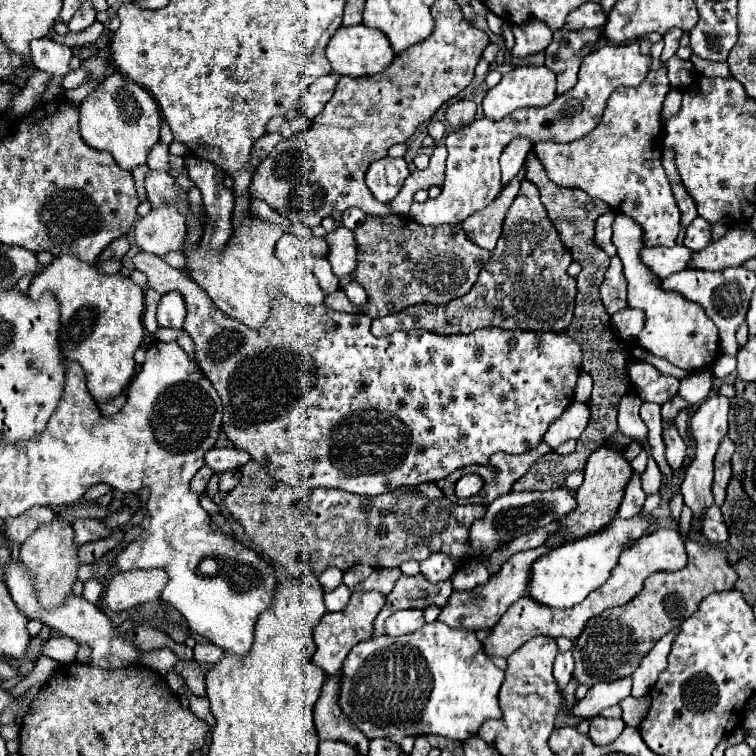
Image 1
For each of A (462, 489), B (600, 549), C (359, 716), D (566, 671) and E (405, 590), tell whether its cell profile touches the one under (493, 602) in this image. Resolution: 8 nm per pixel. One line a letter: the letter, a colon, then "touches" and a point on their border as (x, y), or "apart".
A: apart
B: touches (531, 566)
C: touches (454, 627)
D: apart
E: touches (447, 600)

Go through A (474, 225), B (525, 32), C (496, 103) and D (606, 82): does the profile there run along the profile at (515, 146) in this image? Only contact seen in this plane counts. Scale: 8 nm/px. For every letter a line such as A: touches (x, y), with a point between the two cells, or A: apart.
A: touches (513, 177)
B: apart
C: apart
D: touches (503, 150)

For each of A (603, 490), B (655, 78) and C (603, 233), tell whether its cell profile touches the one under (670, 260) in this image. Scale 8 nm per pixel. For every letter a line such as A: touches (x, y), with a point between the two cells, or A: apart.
A: apart
B: touches (660, 246)
C: apart

